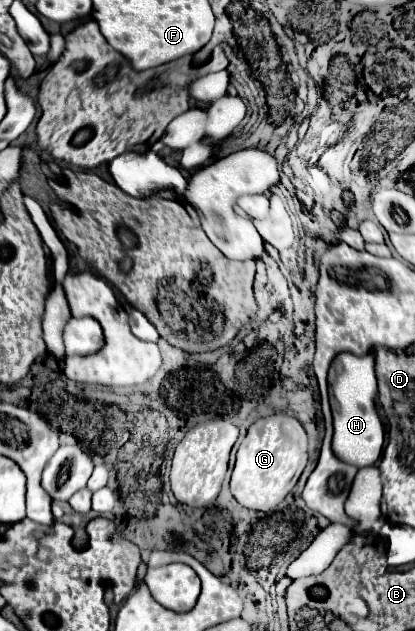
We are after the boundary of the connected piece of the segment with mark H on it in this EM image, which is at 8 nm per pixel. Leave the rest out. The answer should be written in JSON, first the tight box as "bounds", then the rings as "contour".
{"bounds":[328,352,384,468],"contour":[[[342,352],[334,358],[328,374],[328,392],[330,406],[334,416],[334,438],[332,452],[356,468],[372,466],[378,462],[384,446],[384,426],[376,412],[376,374],[374,374],[374,356],[356,356]]]}

